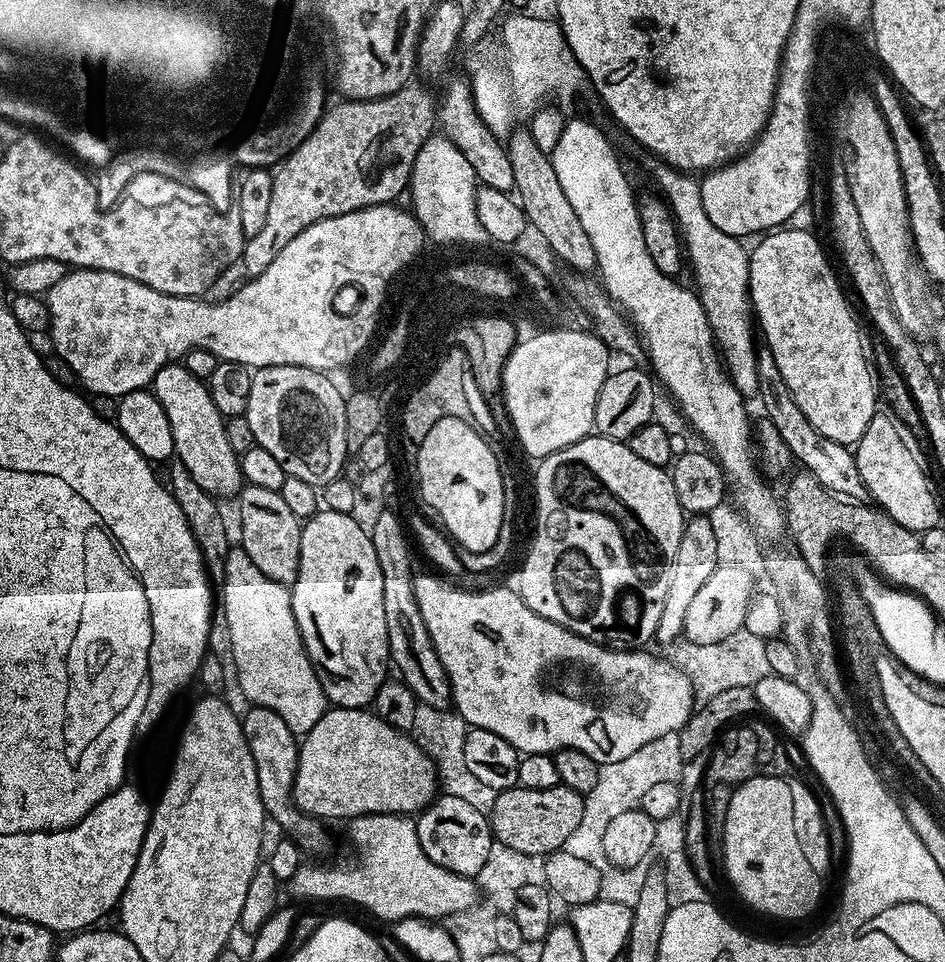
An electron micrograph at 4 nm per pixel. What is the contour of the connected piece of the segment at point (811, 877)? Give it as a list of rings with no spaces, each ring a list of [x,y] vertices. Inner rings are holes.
[[[759,776],[750,778],[744,784],[735,785],[730,798],[730,810],[726,810],[726,822],[724,823],[724,838],[722,849],[724,848],[724,868],[728,871],[728,880],[732,883],[732,888],[753,908],[756,912],[761,912],[764,916],[773,916],[776,920],[800,920],[803,916],[808,916],[820,904],[820,876],[816,873],[814,865],[808,861],[808,856],[804,853],[804,848],[800,845],[800,836],[796,833],[796,800],[792,797],[792,788],[789,781],[783,776]]]

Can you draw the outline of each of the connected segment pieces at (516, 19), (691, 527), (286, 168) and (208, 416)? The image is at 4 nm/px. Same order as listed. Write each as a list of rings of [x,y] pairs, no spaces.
[[[512,12],[501,21],[500,52],[495,56],[489,66],[478,67],[473,76],[470,76],[472,97],[475,98],[475,108],[479,112],[485,126],[498,138],[507,137],[515,126],[527,123],[533,113],[537,112],[547,102],[556,96],[568,102],[577,99],[578,93],[574,90],[576,72],[574,66],[579,62],[574,58],[573,51],[565,40],[564,31],[559,21],[549,18],[530,16],[528,12]]]
[[[692,518],[684,525],[682,542],[678,542],[678,554],[674,558],[674,566],[670,574],[670,587],[666,594],[666,603],[662,605],[662,618],[658,618],[658,630],[655,643],[675,645],[681,639],[686,613],[692,603],[692,599],[702,590],[702,585],[708,581],[710,574],[721,563],[721,541],[714,534],[712,520],[708,518]]]
[[[416,82],[409,83],[407,86],[399,88],[394,94],[383,96],[377,100],[350,100],[345,99],[344,104],[336,104],[332,109],[325,111],[319,122],[314,126],[314,130],[306,137],[298,147],[281,160],[275,171],[272,172],[272,181],[274,182],[274,190],[270,197],[270,206],[266,213],[266,222],[262,226],[262,230],[258,230],[258,234],[247,237],[244,241],[244,255],[242,257],[242,265],[244,264],[245,277],[261,276],[266,270],[266,266],[270,266],[270,262],[274,262],[274,258],[278,258],[278,254],[290,242],[294,242],[294,238],[298,238],[298,234],[302,234],[302,230],[306,230],[310,226],[314,226],[314,222],[318,222],[322,218],[334,218],[338,214],[350,214],[354,210],[362,210],[370,206],[378,206],[379,204],[391,204],[399,201],[399,196],[405,195],[406,189],[409,187],[412,167],[415,164],[415,158],[422,149],[423,144],[433,135],[434,129],[438,124],[438,100],[434,95],[431,96],[424,88],[419,88]]]
[[[169,362],[162,370],[158,370],[150,388],[162,410],[166,410],[166,418],[170,418],[170,430],[174,434],[176,447],[175,459],[182,461],[190,478],[194,478],[194,482],[198,482],[204,492],[214,498],[235,497],[242,488],[240,457],[237,452],[230,450],[230,442],[226,442],[226,418],[218,406],[214,406],[214,398],[210,398],[207,383],[194,378],[194,374],[190,374],[183,363]]]

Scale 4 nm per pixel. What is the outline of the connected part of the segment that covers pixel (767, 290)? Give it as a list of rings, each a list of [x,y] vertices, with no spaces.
[[[784,226],[767,233],[755,241],[756,249],[751,249],[748,258],[751,311],[755,323],[760,323],[758,332],[764,335],[763,343],[774,356],[783,381],[789,387],[798,409],[809,419],[810,426],[836,443],[855,446],[878,412],[876,384],[872,381],[873,369],[866,355],[866,340],[864,342],[860,337],[856,316],[836,281],[836,272],[823,246],[806,229],[792,227]]]

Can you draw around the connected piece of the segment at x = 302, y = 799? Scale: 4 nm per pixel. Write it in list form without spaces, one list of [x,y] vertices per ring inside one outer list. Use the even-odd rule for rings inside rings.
[[[329,707],[314,722],[314,726],[299,741],[300,757],[296,777],[292,783],[292,801],[306,816],[321,822],[327,820],[351,821],[353,816],[370,814],[394,814],[407,816],[419,814],[438,795],[438,773],[435,764],[424,753],[407,731],[382,722],[375,711],[368,708]]]

